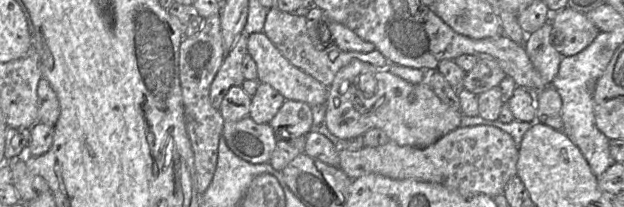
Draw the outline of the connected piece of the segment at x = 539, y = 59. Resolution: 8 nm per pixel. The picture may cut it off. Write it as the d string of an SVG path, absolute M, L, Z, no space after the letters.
M548 21L537 31L527 35L524 43L525 51L538 71L543 86L551 86L563 57L552 44L552 29L552 24Z

